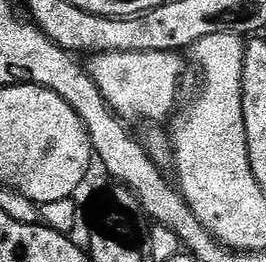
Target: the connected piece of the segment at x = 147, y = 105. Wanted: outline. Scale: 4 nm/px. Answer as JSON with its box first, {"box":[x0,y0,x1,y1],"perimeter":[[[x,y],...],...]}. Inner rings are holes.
{"box":[86,52,184,124],"perimeter":[[[176,52],[94,54],[89,61],[92,63],[87,63],[86,69],[114,113],[125,120],[145,118],[145,123],[160,124],[173,117],[181,101],[180,81],[184,78],[184,62],[180,58],[183,57]]]}

